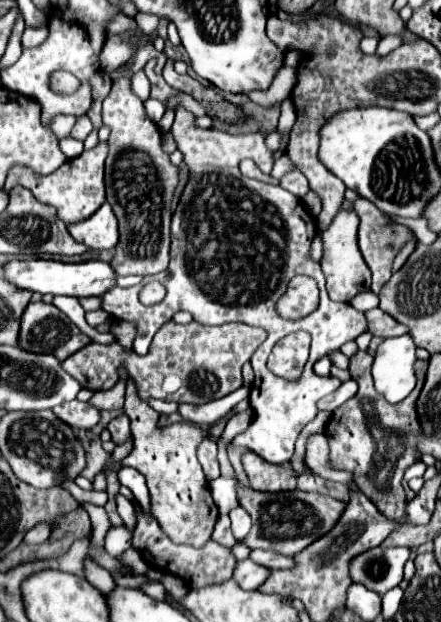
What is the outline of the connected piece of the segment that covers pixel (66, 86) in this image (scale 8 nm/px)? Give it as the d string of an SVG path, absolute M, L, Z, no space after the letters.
M59 71L59 73L53 73L51 87L55 91L59 91L59 93L71 93L71 91L75 91L79 87L79 83L77 83L77 79L73 75Z

